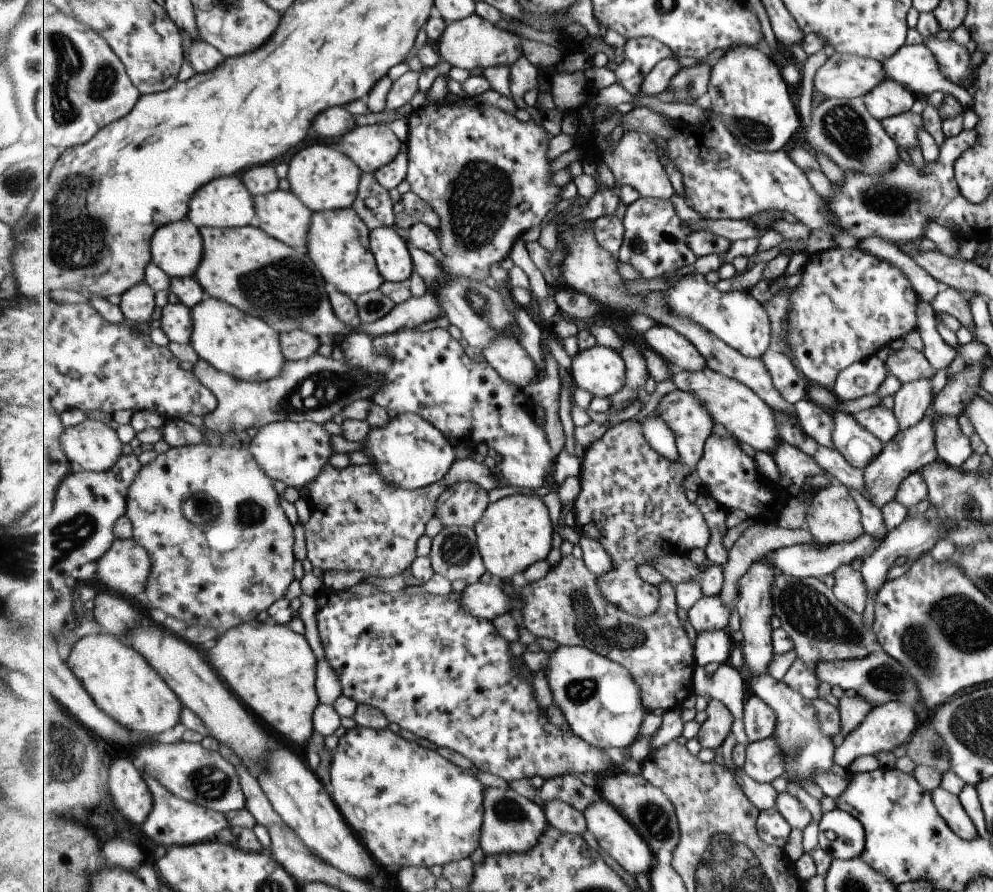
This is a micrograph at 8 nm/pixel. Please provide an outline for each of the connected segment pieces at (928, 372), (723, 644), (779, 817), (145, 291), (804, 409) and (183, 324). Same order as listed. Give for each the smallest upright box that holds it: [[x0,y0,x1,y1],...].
[[883,347,936,386],[694,629,732,666],[758,808,793,848],[119,280,157,324],[795,398,833,448],[160,303,193,344]]

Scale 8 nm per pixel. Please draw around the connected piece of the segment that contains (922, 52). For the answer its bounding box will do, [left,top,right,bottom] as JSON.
[881,43,973,110]

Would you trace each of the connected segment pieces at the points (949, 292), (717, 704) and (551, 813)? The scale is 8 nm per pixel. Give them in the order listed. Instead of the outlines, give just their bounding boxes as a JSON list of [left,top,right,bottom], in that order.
[[931,287,975,338],[697,700,735,750],[544,799,588,836]]

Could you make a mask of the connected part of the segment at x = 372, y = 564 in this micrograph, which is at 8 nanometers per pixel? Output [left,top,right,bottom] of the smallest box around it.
[305,459,503,579]

